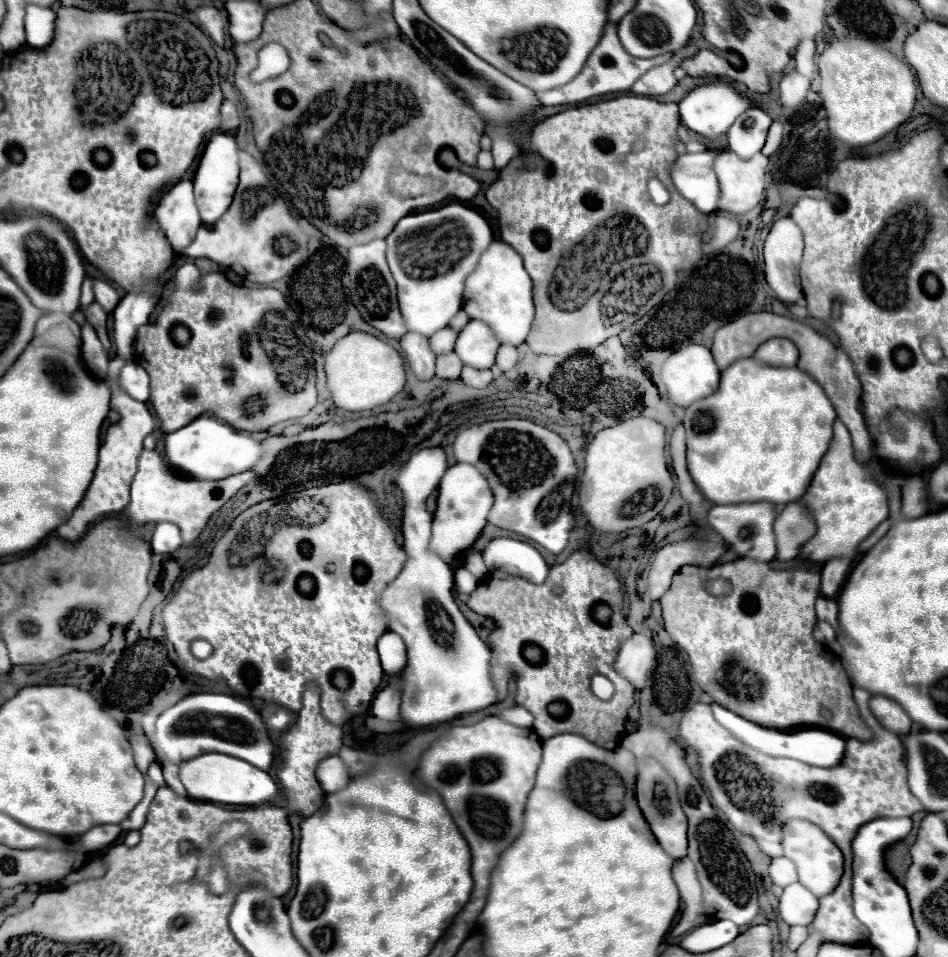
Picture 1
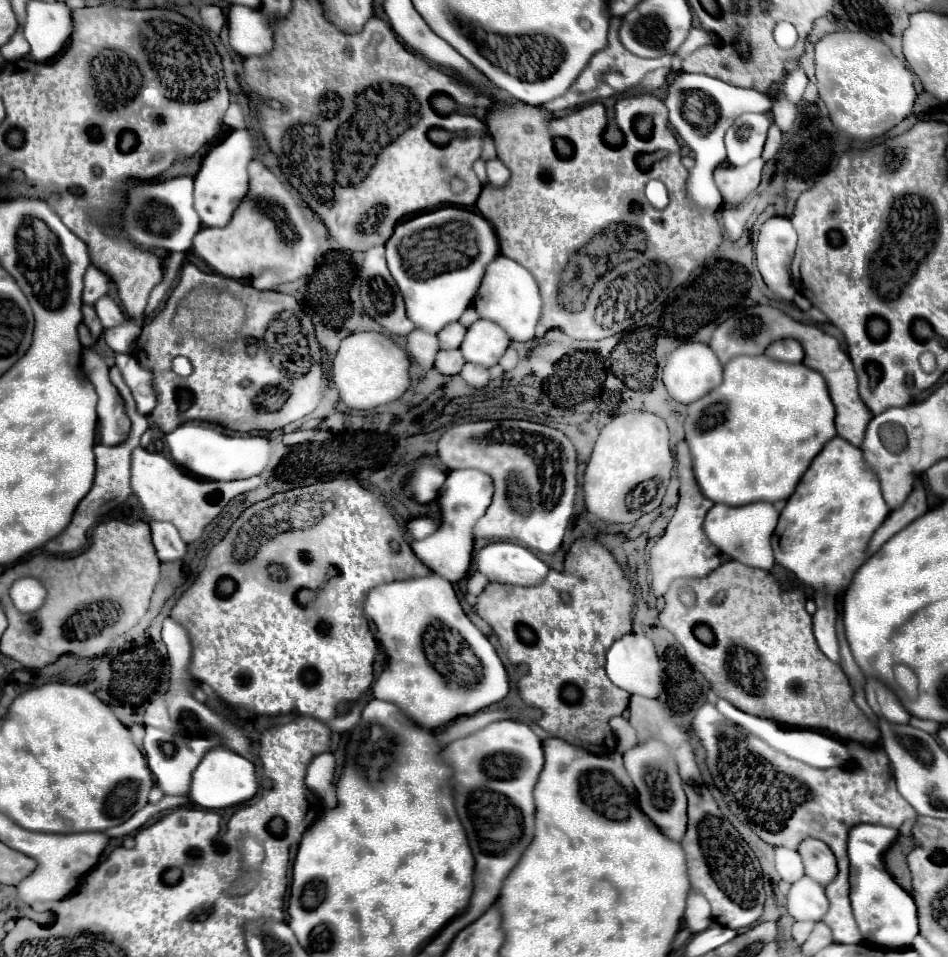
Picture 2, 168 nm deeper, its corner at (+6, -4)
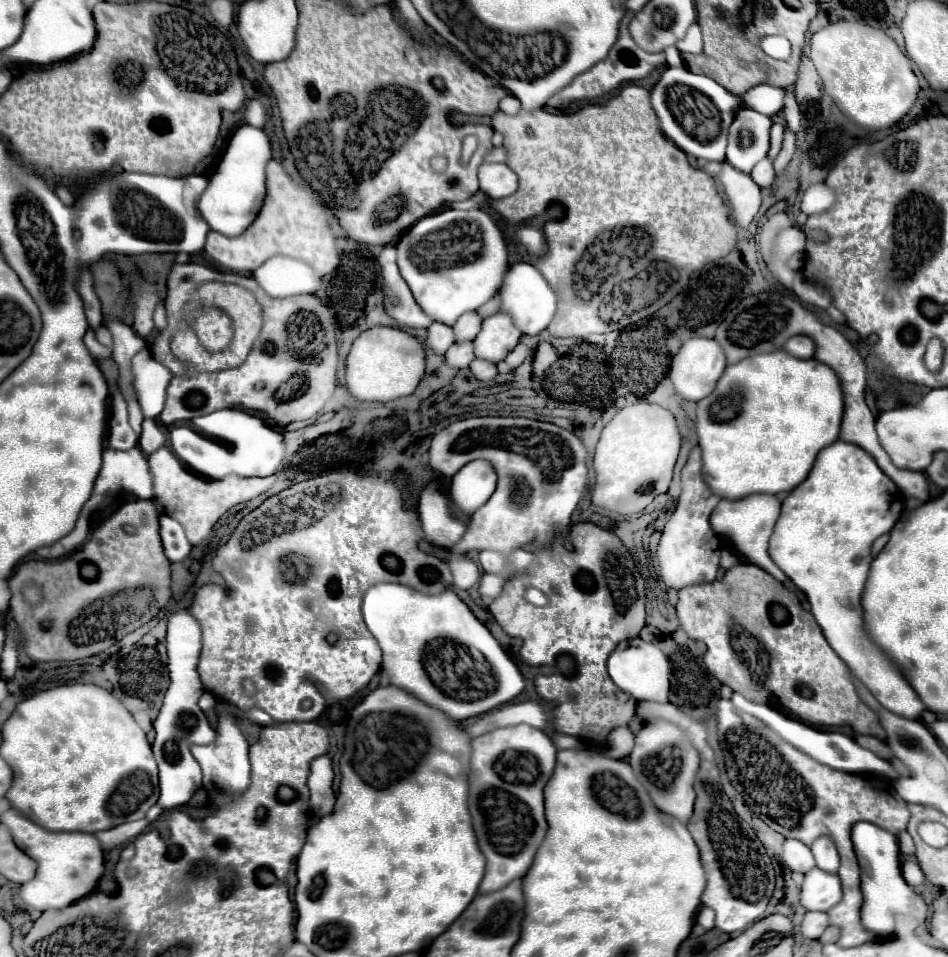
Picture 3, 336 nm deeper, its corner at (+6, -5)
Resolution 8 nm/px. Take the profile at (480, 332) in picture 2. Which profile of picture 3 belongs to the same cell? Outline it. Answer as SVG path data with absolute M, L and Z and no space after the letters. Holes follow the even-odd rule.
M496 313L482 321L482 331L476 335L474 355L492 363L504 361L506 355L518 345L520 331L514 327L512 319L506 313Z

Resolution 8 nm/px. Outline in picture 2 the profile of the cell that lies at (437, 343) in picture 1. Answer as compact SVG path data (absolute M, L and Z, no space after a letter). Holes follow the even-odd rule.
M452 322L452 324L446 326L442 332L438 332L440 348L442 348L442 350L458 348L458 346L462 344L464 336L466 336L466 326L462 326L460 322Z

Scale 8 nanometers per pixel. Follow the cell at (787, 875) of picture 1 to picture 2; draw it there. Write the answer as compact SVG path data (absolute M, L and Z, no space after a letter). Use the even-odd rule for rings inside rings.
M776 848L776 870L778 874L782 876L782 880L786 882L796 882L798 878L804 876L804 864L802 864L802 858L796 850L790 850L790 848Z

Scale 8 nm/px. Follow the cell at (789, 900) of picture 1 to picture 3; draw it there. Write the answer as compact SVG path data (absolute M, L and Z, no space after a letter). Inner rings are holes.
M820 869L806 873L800 887L800 903L806 911L828 911L842 899L838 875L830 875Z

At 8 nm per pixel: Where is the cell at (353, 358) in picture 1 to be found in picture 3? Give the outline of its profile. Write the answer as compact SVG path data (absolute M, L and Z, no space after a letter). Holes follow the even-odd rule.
M394 327L364 331L346 355L346 387L356 401L388 403L412 395L424 375L424 347L412 335Z

